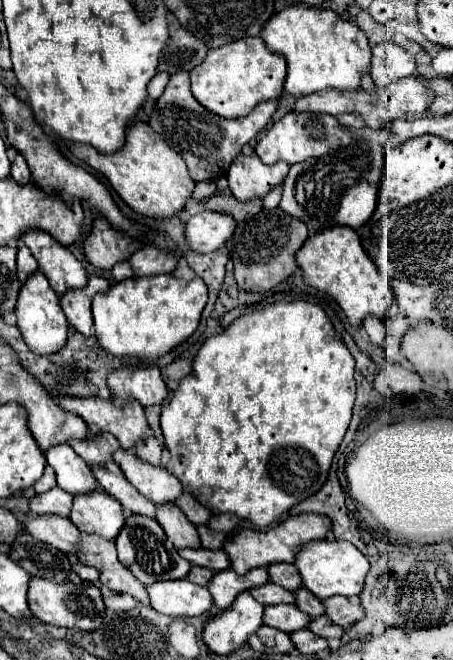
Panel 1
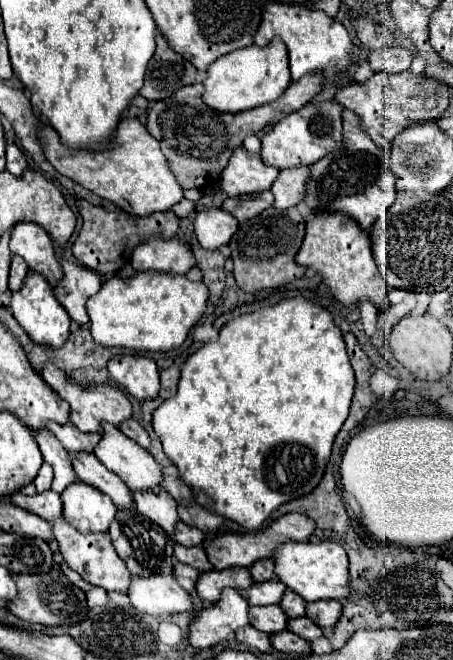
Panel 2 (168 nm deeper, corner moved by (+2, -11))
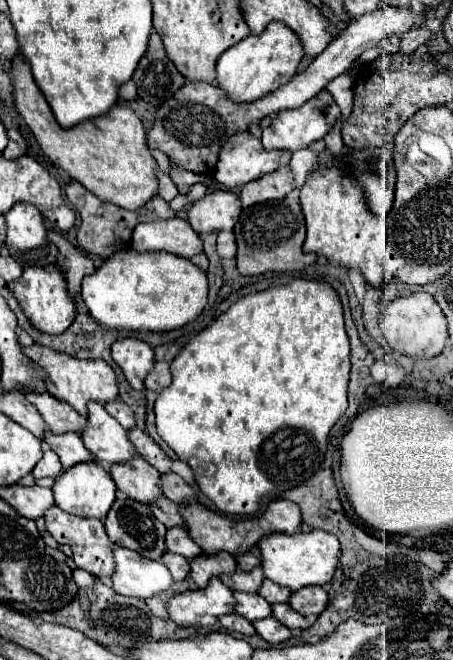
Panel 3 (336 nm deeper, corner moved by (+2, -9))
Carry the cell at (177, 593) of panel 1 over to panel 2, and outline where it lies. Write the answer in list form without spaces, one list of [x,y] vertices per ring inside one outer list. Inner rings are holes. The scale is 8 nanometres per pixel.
[[[132,576],[128,598],[138,612],[162,616],[192,610],[190,596],[174,576]]]

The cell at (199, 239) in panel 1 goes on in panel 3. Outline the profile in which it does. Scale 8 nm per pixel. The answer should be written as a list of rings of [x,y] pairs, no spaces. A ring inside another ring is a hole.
[[[216,190],[194,202],[188,210],[188,222],[198,234],[232,230],[242,212],[240,198],[234,192]]]

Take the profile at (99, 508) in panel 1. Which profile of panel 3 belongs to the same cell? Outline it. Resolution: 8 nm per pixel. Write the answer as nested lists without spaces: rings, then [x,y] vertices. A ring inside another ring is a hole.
[[[98,464],[98,466],[76,466],[74,470],[64,470],[58,476],[58,482],[52,488],[54,502],[68,514],[80,516],[80,518],[98,518],[104,520],[110,506],[114,504],[114,492],[116,484],[110,478],[110,474]]]

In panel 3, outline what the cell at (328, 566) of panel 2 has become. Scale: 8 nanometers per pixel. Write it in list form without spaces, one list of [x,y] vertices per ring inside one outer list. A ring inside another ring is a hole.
[[[312,530],[312,532],[300,532],[294,536],[286,534],[270,534],[260,540],[258,548],[262,550],[262,570],[268,580],[290,588],[292,592],[304,588],[304,586],[326,586],[332,582],[336,566],[338,566],[338,554],[340,544],[334,534],[328,534],[324,530]]]

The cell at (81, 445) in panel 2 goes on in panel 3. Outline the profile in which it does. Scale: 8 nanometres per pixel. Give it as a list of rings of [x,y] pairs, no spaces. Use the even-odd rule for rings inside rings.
[[[48,392],[46,394],[26,394],[26,398],[38,408],[50,432],[54,434],[66,434],[66,432],[80,434],[88,426],[86,418],[82,418],[80,414],[74,414],[74,410],[70,410],[68,406],[62,406],[62,402],[56,402],[56,398],[50,396]]]

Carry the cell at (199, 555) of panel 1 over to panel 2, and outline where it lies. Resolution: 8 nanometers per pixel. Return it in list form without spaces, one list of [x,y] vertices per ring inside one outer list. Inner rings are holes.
[[[176,544],[176,546],[174,546],[174,556],[176,556],[178,562],[190,564],[190,566],[194,566],[194,568],[200,570],[200,572],[212,570],[212,564],[210,564],[210,560],[208,560],[208,556],[206,556],[206,552],[204,552],[202,546],[190,546],[190,548],[188,548],[188,546]]]

